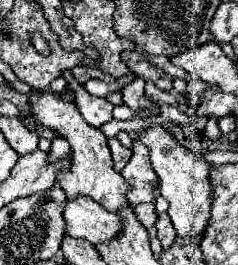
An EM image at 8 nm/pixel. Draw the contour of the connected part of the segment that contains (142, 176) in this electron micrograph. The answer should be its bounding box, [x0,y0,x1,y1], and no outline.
[121,140,157,206]

